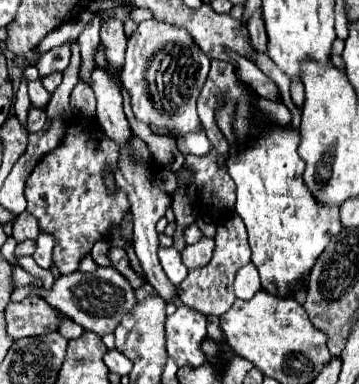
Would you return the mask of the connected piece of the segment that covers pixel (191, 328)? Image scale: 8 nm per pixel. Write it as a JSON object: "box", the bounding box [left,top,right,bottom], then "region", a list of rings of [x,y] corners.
{"box":[166,306,206,366],"region":[[[180,306],[166,320],[166,348],[178,366],[202,366],[206,354],[202,342],[206,340],[206,316],[188,306]]]}

